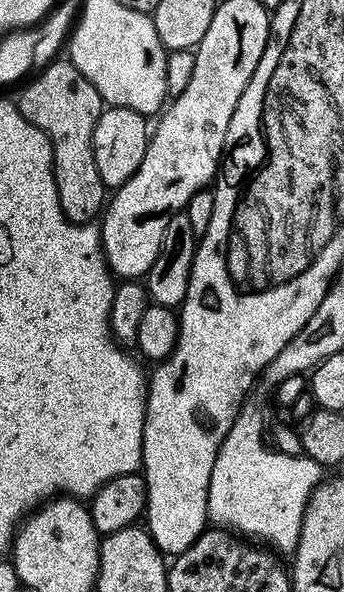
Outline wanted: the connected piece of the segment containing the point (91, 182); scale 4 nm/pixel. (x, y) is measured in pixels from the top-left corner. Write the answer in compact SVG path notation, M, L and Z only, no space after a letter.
M54 59L38 73L41 74L22 91L19 108L32 125L45 132L51 143L53 174L63 215L76 225L87 225L102 212L107 201L107 186L99 179L93 150L95 123L99 123L103 102L99 91L68 59Z

